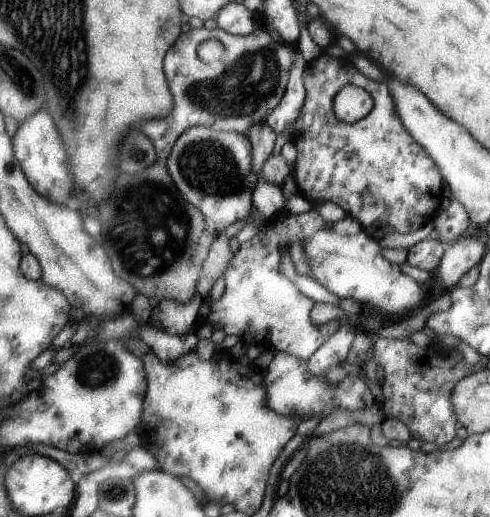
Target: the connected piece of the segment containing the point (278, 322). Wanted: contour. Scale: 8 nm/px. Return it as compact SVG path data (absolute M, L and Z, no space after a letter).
M315 204L308 212L294 215L284 208L281 212L273 215L265 222L263 227L249 240L242 243L239 250L229 261L224 275L225 288L221 298L214 300L210 304L210 312L207 316L207 322L214 326L214 330L222 328L226 336L237 336L238 340L243 340L245 344L259 345L264 348L271 348L273 351L283 351L287 354L307 360L316 352L317 347L321 346L327 339L321 334L319 327L311 322L309 312L316 303L312 298L305 296L293 281L285 276L280 269L282 261L282 252L287 251L291 242L299 239L303 244L321 229L332 229L337 234L354 235L363 230L361 223L347 215L345 218L334 223L328 223L315 208Z

